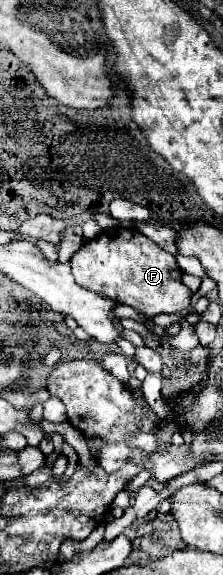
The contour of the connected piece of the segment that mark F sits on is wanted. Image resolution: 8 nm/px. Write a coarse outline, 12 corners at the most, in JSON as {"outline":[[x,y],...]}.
{"outline":[[113,227],[71,257],[77,285],[147,315],[193,291],[175,257]]}

